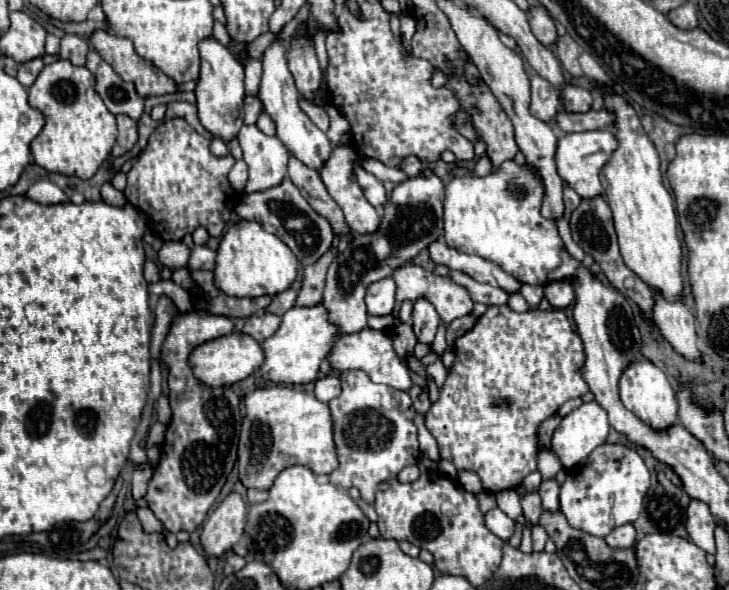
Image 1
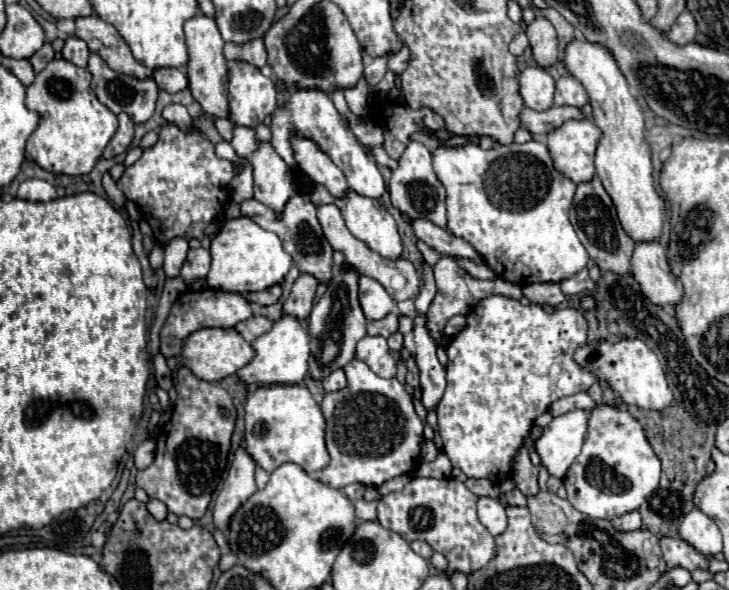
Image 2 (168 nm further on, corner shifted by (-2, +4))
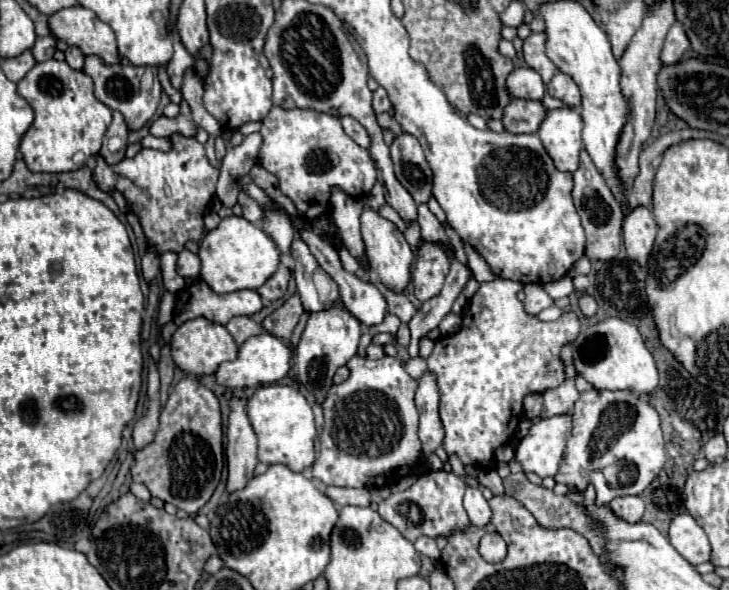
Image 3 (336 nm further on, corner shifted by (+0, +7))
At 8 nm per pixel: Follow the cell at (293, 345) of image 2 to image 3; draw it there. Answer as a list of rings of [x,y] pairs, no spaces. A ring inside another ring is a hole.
[[[261,333],[257,337],[247,339],[239,347],[239,355],[235,361],[221,363],[215,371],[215,379],[219,385],[235,389],[235,387],[259,387],[275,383],[289,373],[289,357],[291,357],[291,345],[285,339],[277,339],[271,333]]]

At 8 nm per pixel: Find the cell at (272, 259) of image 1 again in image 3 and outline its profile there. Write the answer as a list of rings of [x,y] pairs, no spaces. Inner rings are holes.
[[[225,217],[221,223],[209,231],[199,247],[201,273],[199,277],[215,291],[215,293],[231,293],[241,289],[259,289],[279,265],[281,253],[273,239],[255,223],[249,223],[243,217]]]

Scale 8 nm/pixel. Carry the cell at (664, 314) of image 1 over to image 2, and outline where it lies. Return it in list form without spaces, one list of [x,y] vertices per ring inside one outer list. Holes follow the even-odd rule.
[[[643,242],[633,252],[633,278],[639,282],[641,292],[655,306],[677,308],[683,300],[683,284],[671,272],[667,246],[661,242]]]

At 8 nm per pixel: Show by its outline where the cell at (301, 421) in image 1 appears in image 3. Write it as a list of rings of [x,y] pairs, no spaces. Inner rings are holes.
[[[261,385],[255,389],[247,403],[247,415],[251,419],[253,431],[259,441],[259,461],[265,465],[281,463],[291,471],[303,471],[313,465],[315,451],[315,421],[313,409],[307,399],[297,391],[297,387],[289,385]]]

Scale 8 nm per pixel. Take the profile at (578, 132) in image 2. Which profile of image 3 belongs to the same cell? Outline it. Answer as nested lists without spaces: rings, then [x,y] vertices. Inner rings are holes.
[[[571,107],[551,109],[541,121],[537,133],[559,171],[573,173],[579,167],[579,151],[583,149],[581,129],[581,115]]]

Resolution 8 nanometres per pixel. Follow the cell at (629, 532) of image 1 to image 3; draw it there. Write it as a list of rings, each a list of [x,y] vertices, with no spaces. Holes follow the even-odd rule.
[[[625,495],[625,497],[617,497],[609,503],[609,507],[623,519],[627,519],[629,523],[637,523],[643,517],[643,499],[639,495]]]

